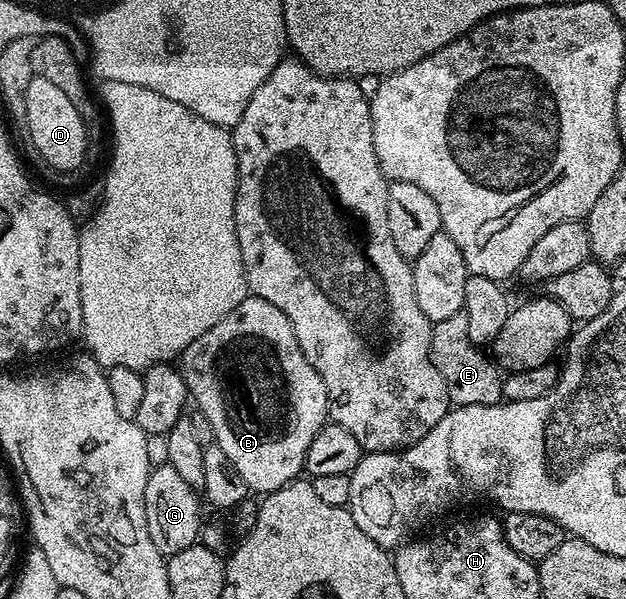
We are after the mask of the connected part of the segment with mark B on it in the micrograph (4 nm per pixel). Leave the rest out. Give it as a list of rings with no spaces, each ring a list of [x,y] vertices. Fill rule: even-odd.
[[[248,294],[241,306],[229,310],[217,326],[205,330],[197,342],[183,351],[177,367],[194,407],[209,418],[215,443],[225,450],[225,455],[229,457],[229,462],[233,462],[241,478],[245,478],[247,489],[252,493],[266,494],[300,479],[305,454],[309,452],[313,438],[317,438],[329,420],[327,391],[325,382],[321,382],[321,374],[317,374],[309,358],[305,358],[289,318],[285,318],[273,302],[265,302],[265,298]]]

